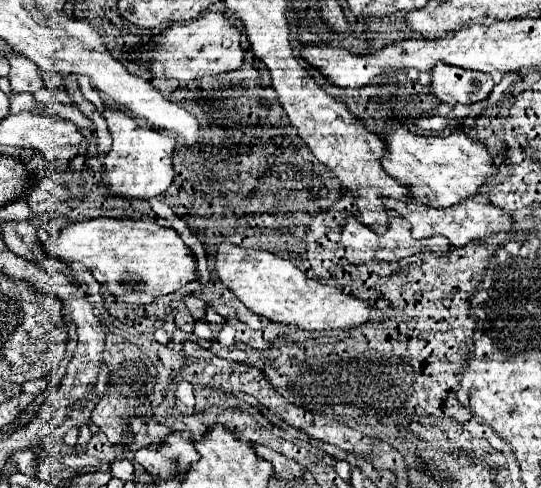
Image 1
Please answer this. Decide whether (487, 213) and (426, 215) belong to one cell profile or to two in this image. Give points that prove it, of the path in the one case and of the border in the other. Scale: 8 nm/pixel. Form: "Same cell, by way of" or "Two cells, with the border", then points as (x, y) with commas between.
Same cell, by way of (464, 232)

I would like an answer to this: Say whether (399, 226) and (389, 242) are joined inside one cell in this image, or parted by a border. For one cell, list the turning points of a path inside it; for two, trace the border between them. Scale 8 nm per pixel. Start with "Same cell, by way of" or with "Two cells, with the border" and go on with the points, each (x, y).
Same cell, by way of (388, 241)

